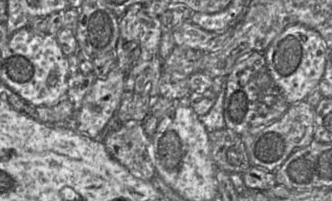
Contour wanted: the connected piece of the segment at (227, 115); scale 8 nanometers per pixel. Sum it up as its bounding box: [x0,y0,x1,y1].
[224,51,289,135]

